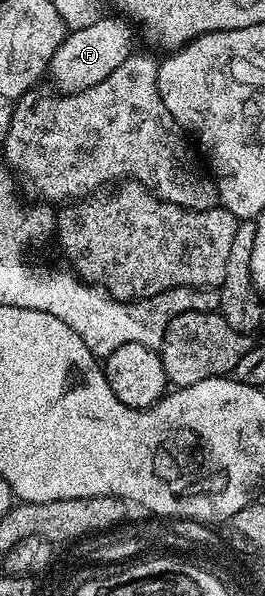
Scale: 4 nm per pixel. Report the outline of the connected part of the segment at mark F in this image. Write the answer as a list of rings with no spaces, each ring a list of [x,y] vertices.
[[[101,17],[96,23],[71,31],[47,67],[46,78],[56,87],[59,95],[76,95],[85,89],[93,89],[113,73],[133,54],[131,47],[132,26],[122,18],[106,19]]]

